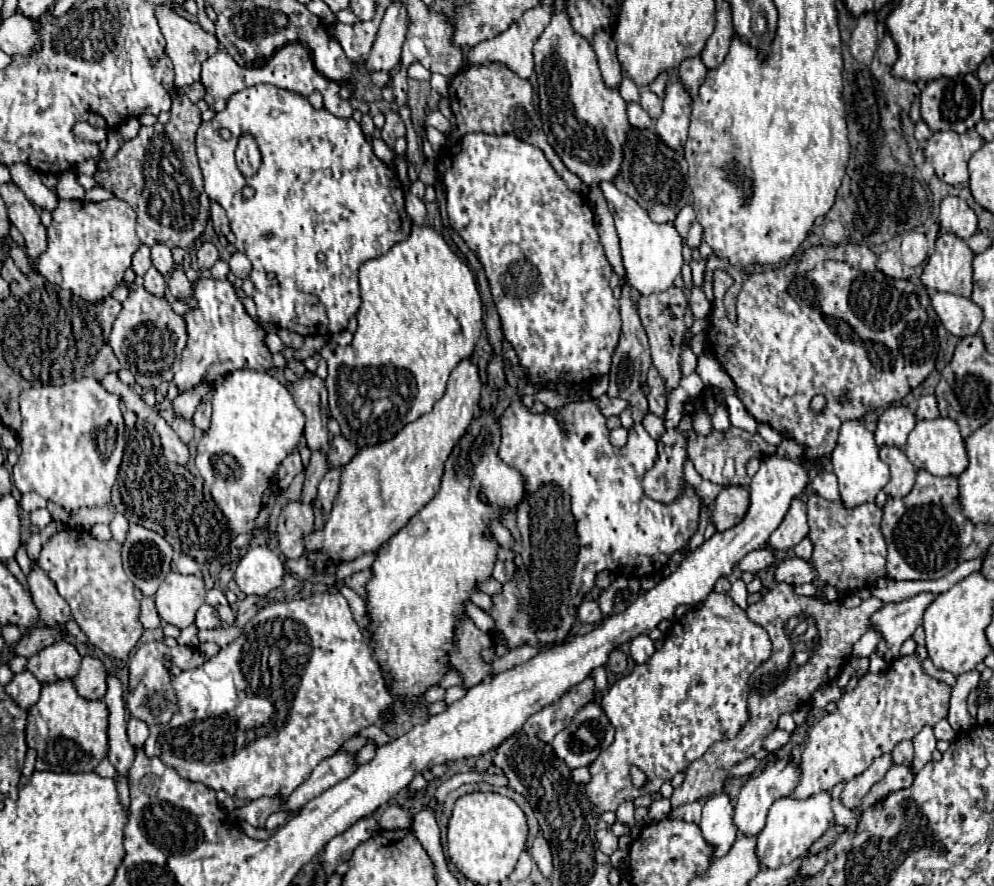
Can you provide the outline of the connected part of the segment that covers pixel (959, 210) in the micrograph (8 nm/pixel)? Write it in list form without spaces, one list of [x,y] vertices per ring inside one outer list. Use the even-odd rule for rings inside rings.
[[[946,196],[940,204],[940,226],[962,240],[968,240],[978,230],[978,218],[962,198]]]

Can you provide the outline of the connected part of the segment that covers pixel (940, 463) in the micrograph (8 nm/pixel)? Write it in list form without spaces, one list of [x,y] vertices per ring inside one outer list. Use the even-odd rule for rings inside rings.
[[[934,418],[934,420],[918,420],[910,438],[904,446],[904,454],[916,466],[916,470],[926,470],[934,476],[958,476],[968,466],[964,438],[960,436],[960,428],[950,418]]]

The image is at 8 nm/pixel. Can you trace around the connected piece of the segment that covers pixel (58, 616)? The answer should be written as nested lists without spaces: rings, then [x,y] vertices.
[[[32,560],[32,570],[26,574],[26,582],[30,588],[30,596],[34,600],[34,604],[40,610],[40,618],[48,624],[48,626],[58,626],[58,624],[66,624],[66,634],[76,638],[76,642],[88,642],[86,634],[76,626],[72,614],[70,614],[70,606],[66,604],[66,600],[58,594],[54,582],[50,580],[50,576],[38,566],[36,560]]]

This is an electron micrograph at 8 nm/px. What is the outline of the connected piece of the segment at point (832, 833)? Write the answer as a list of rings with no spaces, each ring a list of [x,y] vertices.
[[[832,826],[820,840],[816,840],[812,846],[810,846],[810,852],[820,852],[822,848],[826,848],[828,844],[832,844],[832,840],[840,834],[840,832],[844,832],[846,828],[844,826]]]

